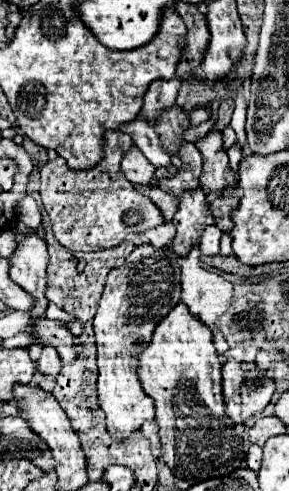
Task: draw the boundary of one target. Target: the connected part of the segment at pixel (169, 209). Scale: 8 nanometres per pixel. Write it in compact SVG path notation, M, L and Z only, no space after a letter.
M135 185L135 189L137 189L139 193L143 193L145 197L149 197L155 205L159 205L165 221L171 221L171 219L173 219L175 209L177 209L177 203L179 203L173 193L163 191L163 189L159 189L159 187L153 187L153 185Z

